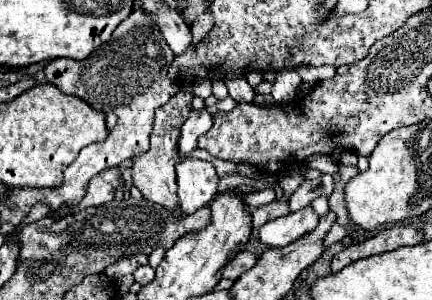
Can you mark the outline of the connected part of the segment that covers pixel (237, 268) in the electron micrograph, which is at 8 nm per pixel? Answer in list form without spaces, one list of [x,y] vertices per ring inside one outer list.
[[[240,251],[226,267],[224,267],[224,277],[236,281],[236,277],[240,277],[240,273],[246,273],[248,269],[252,269],[252,265],[256,265],[256,255],[250,251]]]

